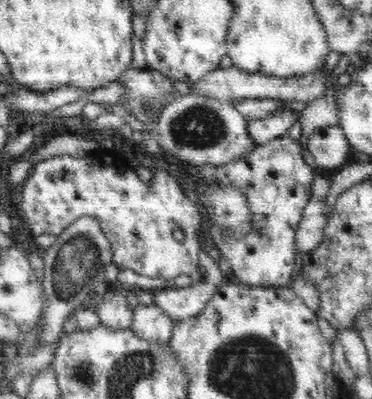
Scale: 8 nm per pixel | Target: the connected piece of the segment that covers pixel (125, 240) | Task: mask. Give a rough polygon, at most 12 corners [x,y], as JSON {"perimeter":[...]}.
{"perimeter":[[54,156],[19,208],[58,235],[92,216],[120,270],[173,282],[205,249],[199,203],[167,168]]}

